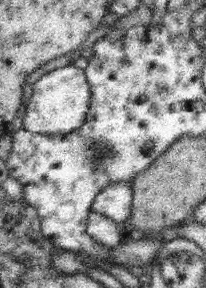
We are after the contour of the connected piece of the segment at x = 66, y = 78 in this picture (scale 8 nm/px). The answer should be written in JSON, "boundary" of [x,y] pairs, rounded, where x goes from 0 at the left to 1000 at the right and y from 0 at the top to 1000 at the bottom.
{"boundary":[[[354,222],[257,240],[218,253],[155,299],[160,326],[126,344],[126,406],[112,441],[155,462],[209,472],[291,472],[350,465],[398,444],[447,375],[447,302],[413,240],[369,236]]]}

